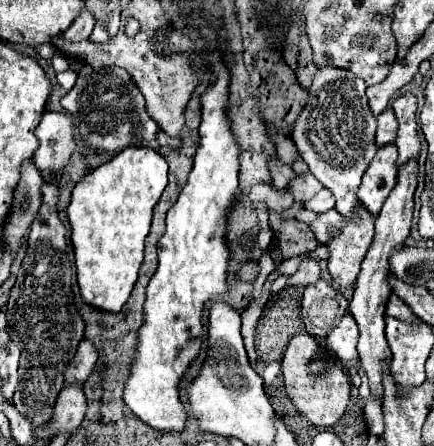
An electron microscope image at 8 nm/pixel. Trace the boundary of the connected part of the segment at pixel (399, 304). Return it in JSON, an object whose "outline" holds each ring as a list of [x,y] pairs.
{"outline":[[[392,294],[390,300],[388,300],[388,306],[386,306],[386,316],[394,316],[394,318],[400,318],[404,322],[416,322],[416,314],[412,314],[412,310],[396,296]]]}

